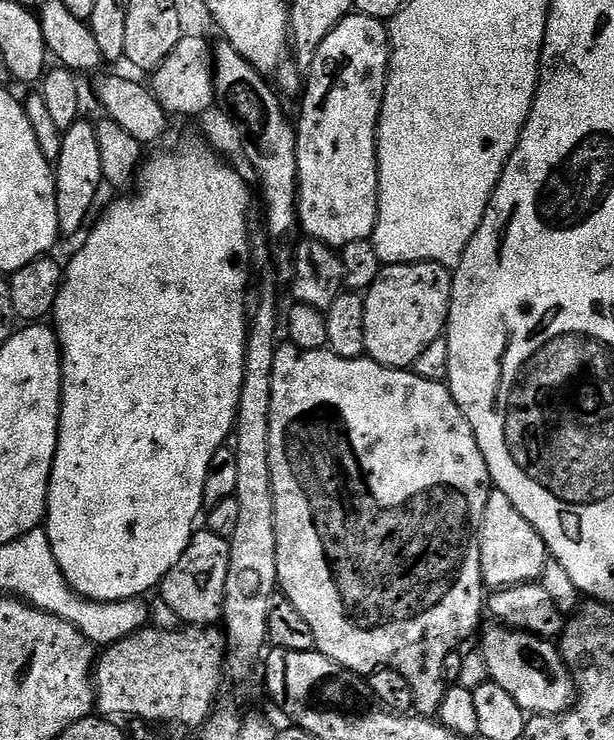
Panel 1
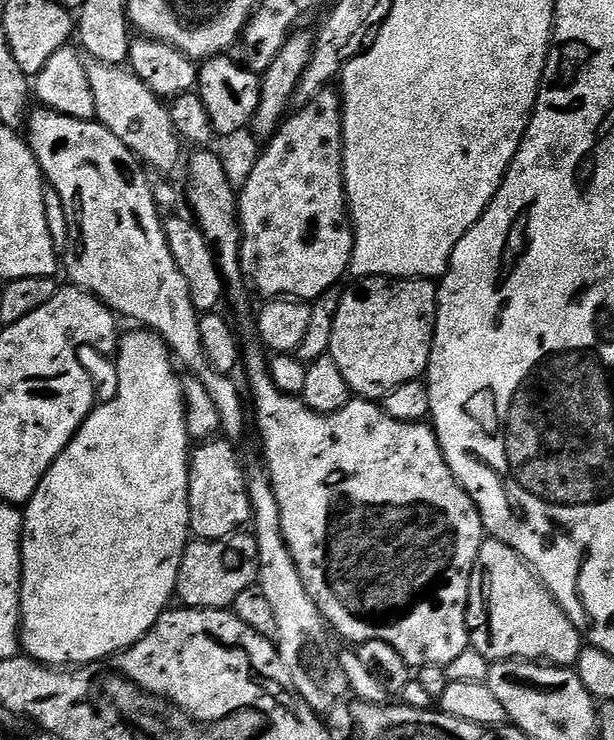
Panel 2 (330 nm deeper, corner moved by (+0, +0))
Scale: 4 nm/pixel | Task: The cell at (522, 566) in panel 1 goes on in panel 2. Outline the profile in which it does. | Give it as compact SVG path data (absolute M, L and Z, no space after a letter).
M485 539L478 550L476 568L468 595L468 635L470 644L489 662L534 660L575 665L580 657L582 633L572 625L562 606L553 598L531 564L506 542Z

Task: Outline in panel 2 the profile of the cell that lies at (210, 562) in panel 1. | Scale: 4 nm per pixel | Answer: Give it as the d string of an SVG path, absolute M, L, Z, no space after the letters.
M237 534L221 540L193 539L185 547L178 570L176 596L186 608L231 609L242 590L253 587L260 575L260 551L255 535Z

